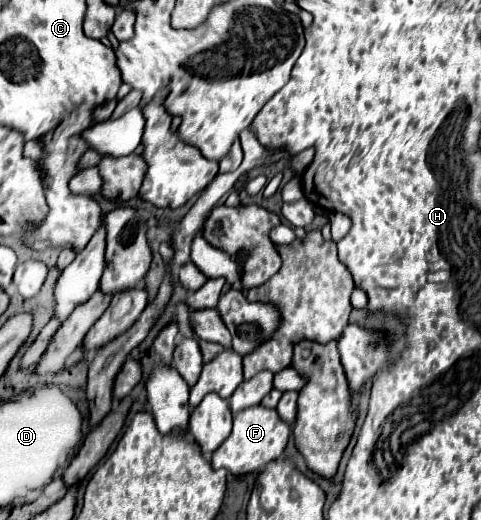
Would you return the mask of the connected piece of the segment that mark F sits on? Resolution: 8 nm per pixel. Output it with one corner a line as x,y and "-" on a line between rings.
262,405
244,409
242,413
234,417
234,429
230,437
214,451
212,467
228,469
232,475
244,475
244,473
258,471
260,467
278,459
284,453
288,439
290,439
290,425
280,419
276,409
268,409

